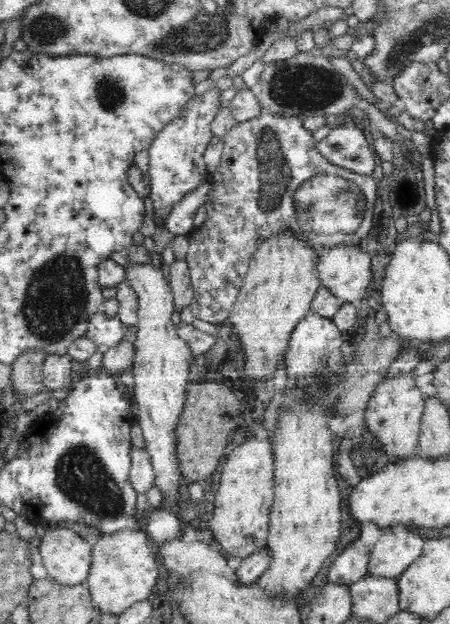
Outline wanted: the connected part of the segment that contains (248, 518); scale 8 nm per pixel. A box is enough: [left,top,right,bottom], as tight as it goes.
[204,436,276,557]

